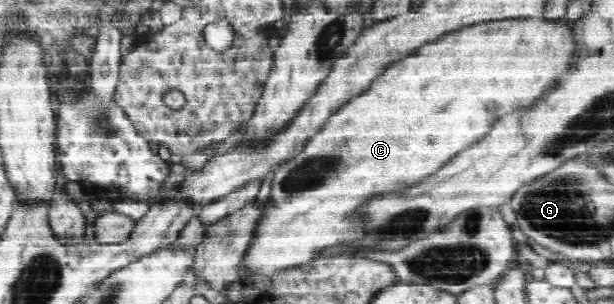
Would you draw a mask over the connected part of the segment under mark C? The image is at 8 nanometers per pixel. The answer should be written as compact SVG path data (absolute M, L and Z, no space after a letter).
M537 18L479 23L442 35L435 41L421 46L405 59L393 62L377 79L370 83L370 86L365 91L353 96L347 103L343 103L341 107L338 107L337 111L333 111L327 117L325 123L306 140L298 155L286 160L275 169L267 203L261 209L261 213L257 217L257 223L253 225L253 235L250 236L249 245L245 247L245 253L241 257L241 279L249 285L253 285L254 279L257 279L257 277L261 277L261 279L265 277L265 279L276 281L277 278L281 278L285 271L293 271L293 269L321 257L321 251L327 249L327 247L363 239L367 235L367 225L371 222L365 221L365 219L371 217L371 215L368 215L368 207L373 201L376 201L379 197L384 197L385 194L405 193L407 190L412 189L413 186L423 182L425 178L433 175L440 167L443 167L455 155L458 155L460 151L467 149L476 140L487 135L498 119L511 111L515 111L517 107L525 107L526 104L533 103L533 99L537 95L541 95L541 91L545 91L545 87L549 87L549 83L558 75L558 72L562 71L562 68L569 63L569 53L573 51L569 39L570 27L571 23L548 23Z

